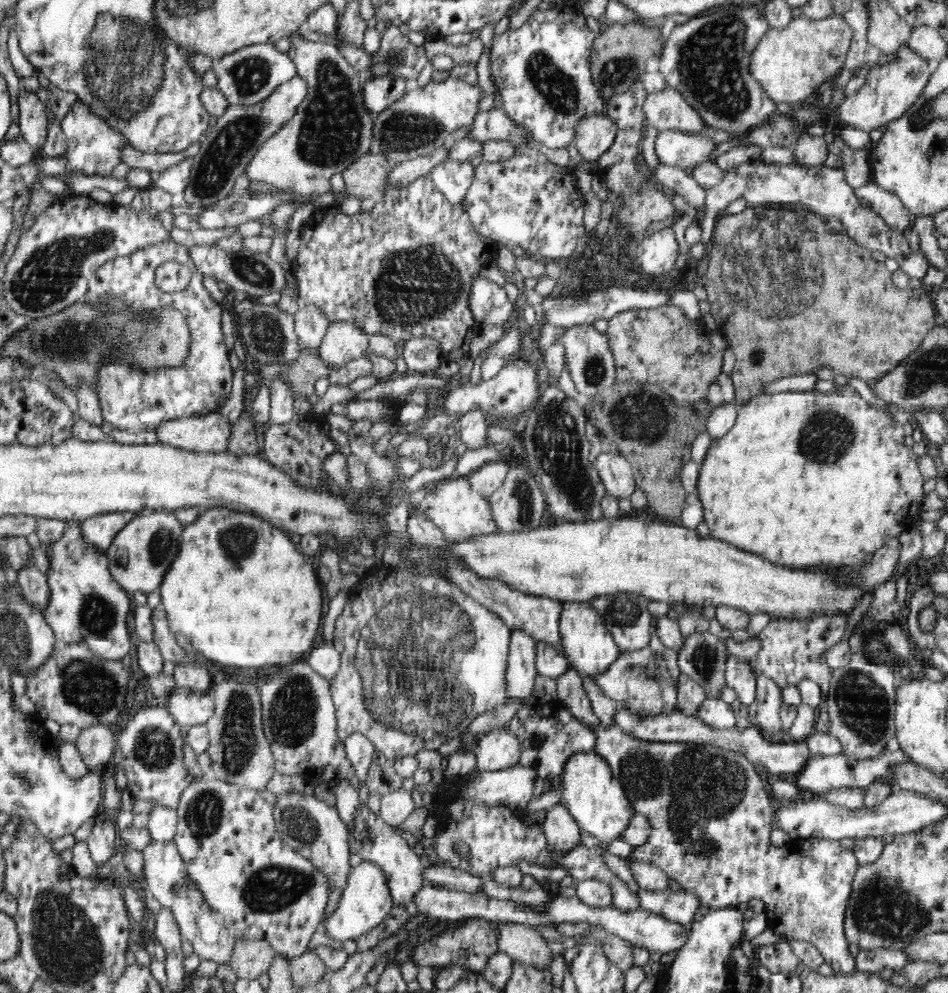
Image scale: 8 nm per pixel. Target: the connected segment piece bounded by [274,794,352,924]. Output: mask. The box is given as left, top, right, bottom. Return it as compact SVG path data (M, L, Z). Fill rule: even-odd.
M282 794L274 808L276 826L283 841L310 863L321 869L328 877L329 902L326 904L322 922L338 908L343 889L346 888L350 866L352 838L348 836L346 825L342 823L338 812L332 806L326 806L318 798L304 798L300 794Z

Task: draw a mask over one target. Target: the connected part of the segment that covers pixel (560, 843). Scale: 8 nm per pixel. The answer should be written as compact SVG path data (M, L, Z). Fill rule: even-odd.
M555 805L542 826L550 850L554 853L567 853L580 843L581 828L564 805Z

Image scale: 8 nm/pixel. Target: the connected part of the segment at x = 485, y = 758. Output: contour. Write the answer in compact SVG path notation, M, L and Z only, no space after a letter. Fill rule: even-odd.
M495 727L480 737L472 749L480 771L506 770L516 765L521 756L520 741L509 728Z

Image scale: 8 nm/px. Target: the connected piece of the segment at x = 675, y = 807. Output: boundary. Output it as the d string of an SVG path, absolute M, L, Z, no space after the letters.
M569 666L569 670L564 672L556 679L557 696L562 701L566 708L576 717L580 718L584 724L591 726L595 730L595 751L610 765L613 770L613 775L619 780L626 796L629 797L630 805L633 806L635 814L640 814L646 817L650 823L650 834L648 840L640 846L632 846L630 854L628 854L627 861L629 864L640 862L650 863L654 866L660 867L672 881L679 882L686 891L694 893L698 897L698 904L706 906L712 910L736 907L741 902L750 902L753 898L759 898L765 903L765 911L769 918L774 920L774 924L769 924L777 935L786 934L786 939L805 940L810 942L823 956L824 962L832 968L834 975L852 975L857 971L854 956L850 955L848 951L849 940L844 934L844 916L846 906L848 904L852 887L853 878L860 866L853 849L846 849L842 847L839 840L830 839L796 839L788 838L782 844L770 841L771 826L775 822L776 811L771 806L771 797L768 795L766 785L762 783L762 778L758 775L755 765L750 762L742 753L735 753L730 749L719 749L713 746L703 746L690 742L681 741L650 741L634 738L626 734L622 728L614 724L611 727L604 728L600 726L596 715L594 714L591 700L588 698L586 689L584 688L584 674L578 673L573 667Z

